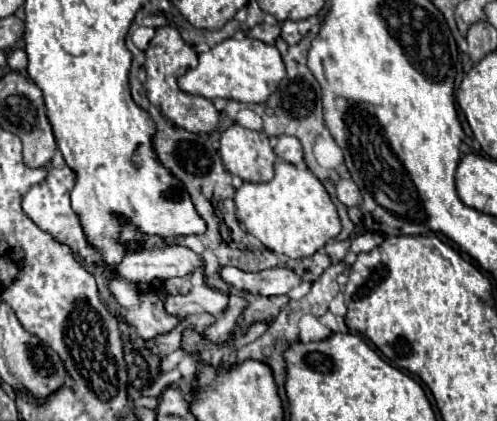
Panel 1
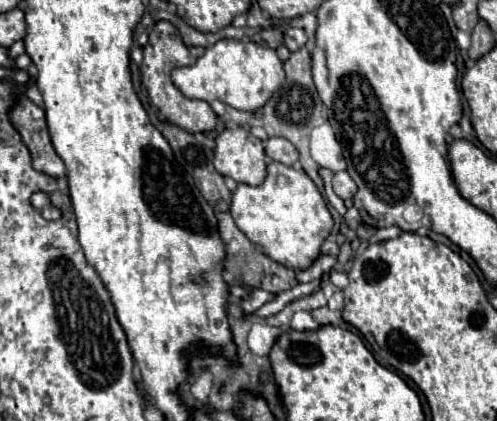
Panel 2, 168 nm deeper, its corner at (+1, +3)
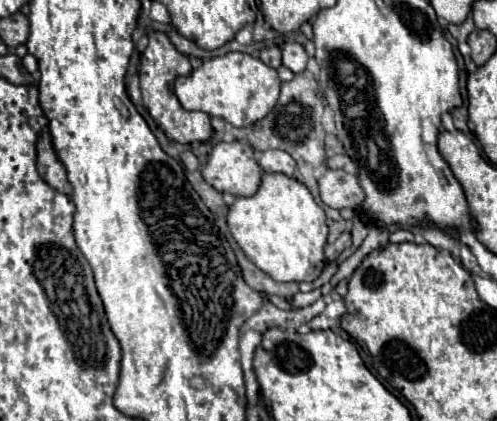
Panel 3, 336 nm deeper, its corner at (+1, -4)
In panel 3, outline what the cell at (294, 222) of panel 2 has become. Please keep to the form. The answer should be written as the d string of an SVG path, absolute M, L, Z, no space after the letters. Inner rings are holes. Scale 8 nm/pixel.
M266 172L262 176L262 184L254 196L238 196L228 212L228 228L238 246L244 250L244 254L268 276L272 276L278 282L312 282L320 276L322 268L326 266L324 257L324 244L328 238L328 226L326 226L326 214L324 210L314 202L310 190L298 182L296 178L290 178L286 174L274 174Z

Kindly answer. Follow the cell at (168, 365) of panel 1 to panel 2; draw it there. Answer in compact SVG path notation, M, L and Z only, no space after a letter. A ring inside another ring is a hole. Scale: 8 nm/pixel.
M254 289L254 291L252 291L252 295L250 295L248 299L244 299L244 301L242 301L242 307L244 307L244 311L254 313L256 309L260 309L264 303L272 301L274 297L276 297L274 293L266 293L264 289Z

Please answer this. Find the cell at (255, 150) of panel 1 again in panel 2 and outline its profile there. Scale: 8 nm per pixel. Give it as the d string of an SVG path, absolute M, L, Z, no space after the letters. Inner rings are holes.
M244 127L224 129L216 137L214 169L224 177L232 177L236 183L260 185L266 177L264 143Z

